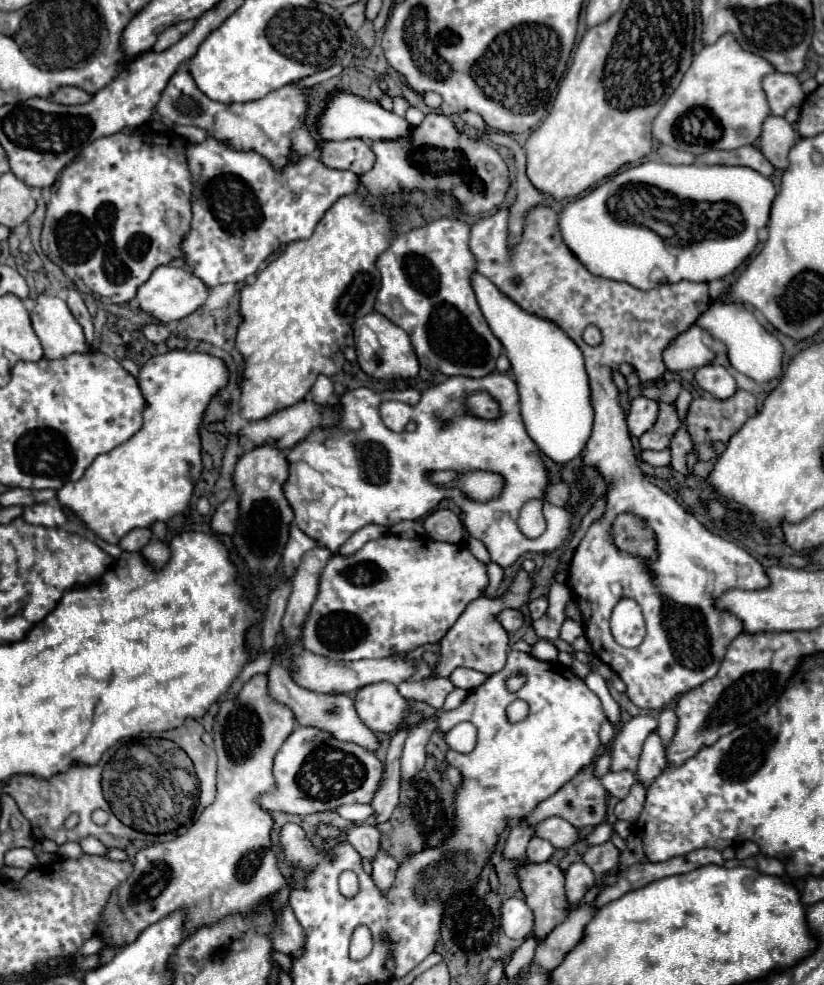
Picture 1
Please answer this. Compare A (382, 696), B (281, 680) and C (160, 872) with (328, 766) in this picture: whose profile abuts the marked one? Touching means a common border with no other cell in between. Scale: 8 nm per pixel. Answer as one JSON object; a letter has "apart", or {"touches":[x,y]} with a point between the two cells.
{"A":"apart","B":{"touches":[338,739]},"C":{"touches":[273,774]}}

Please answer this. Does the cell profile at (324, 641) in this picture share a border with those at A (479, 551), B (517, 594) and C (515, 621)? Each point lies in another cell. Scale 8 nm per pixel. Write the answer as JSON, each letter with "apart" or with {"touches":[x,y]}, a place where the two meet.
{"A":{"touches":[474,555]},"B":{"touches":[458,619]},"C":"apart"}

